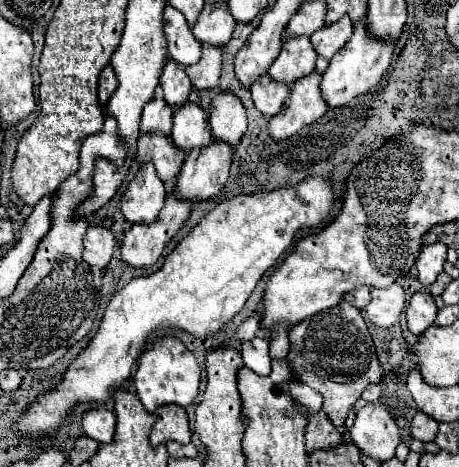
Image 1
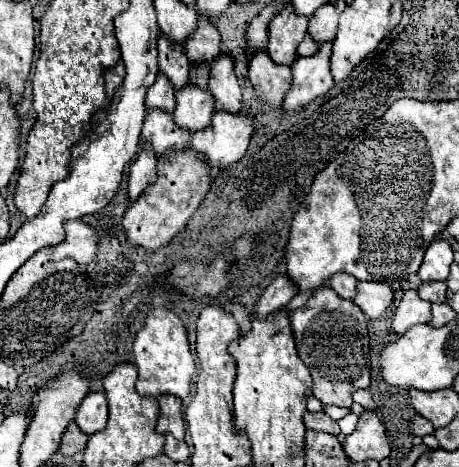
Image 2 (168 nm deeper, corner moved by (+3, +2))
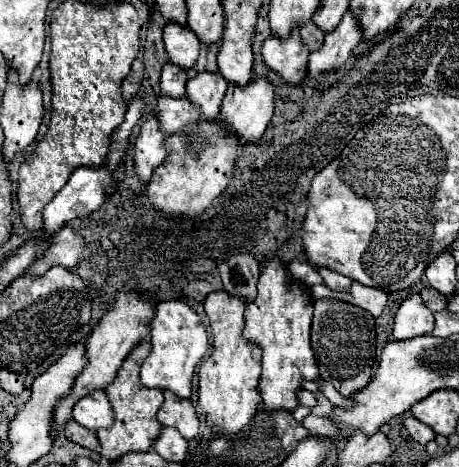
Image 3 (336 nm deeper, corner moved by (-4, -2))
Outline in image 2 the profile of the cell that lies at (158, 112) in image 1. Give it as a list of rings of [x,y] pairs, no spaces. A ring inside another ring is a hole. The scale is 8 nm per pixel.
[[[158,74],[156,82],[150,86],[148,94],[146,94],[146,106],[148,108],[160,108],[160,110],[168,110],[172,112],[176,106],[176,90],[172,88],[170,80],[164,74]]]

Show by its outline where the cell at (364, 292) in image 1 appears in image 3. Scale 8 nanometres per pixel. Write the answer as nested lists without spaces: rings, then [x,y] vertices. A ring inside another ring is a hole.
[[[319,268],[317,270],[321,276],[323,276],[323,280],[325,280],[325,284],[331,288],[331,290],[337,290],[337,292],[347,292],[349,288],[351,288],[351,278],[347,278],[347,276],[343,276],[343,274],[337,274],[337,272],[333,272],[333,270],[327,270],[327,268]]]

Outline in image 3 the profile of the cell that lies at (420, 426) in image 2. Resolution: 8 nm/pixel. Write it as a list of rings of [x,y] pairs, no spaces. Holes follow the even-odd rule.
[[[405,416],[405,428],[409,430],[409,434],[419,444],[427,444],[427,442],[431,442],[435,438],[435,432],[429,426],[425,426],[423,422],[419,422],[417,418],[413,418],[413,416]]]

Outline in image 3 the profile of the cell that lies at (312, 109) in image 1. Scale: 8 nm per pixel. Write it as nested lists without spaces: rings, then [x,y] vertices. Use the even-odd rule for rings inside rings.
[[[347,12],[341,20],[341,24],[325,36],[323,48],[309,54],[309,78],[325,76],[329,72],[335,72],[345,66],[349,60],[351,50],[359,44],[361,30],[355,24],[351,12]]]

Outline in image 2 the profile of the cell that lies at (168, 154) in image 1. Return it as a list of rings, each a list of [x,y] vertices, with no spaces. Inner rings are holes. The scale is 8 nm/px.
[[[150,110],[144,118],[142,140],[152,142],[158,156],[166,154],[168,150],[182,150],[190,142],[190,132],[176,126],[170,112],[164,110]]]

